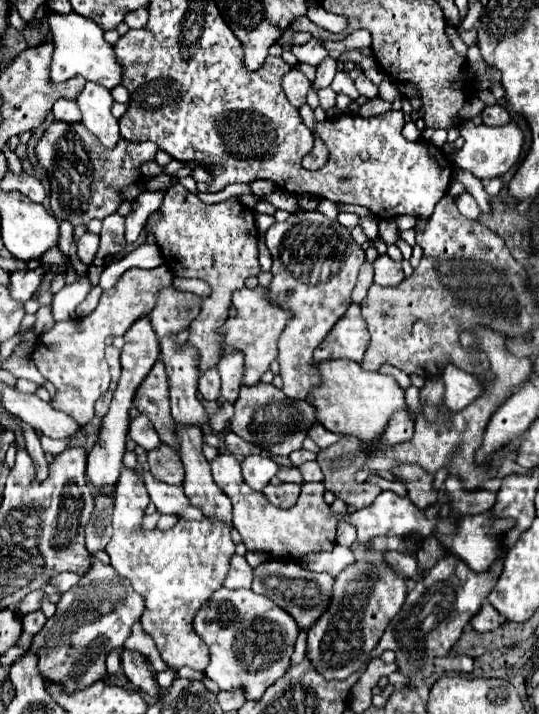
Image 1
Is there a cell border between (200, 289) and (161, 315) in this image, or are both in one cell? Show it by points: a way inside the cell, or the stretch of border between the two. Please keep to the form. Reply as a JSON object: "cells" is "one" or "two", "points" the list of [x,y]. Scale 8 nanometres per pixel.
{"cells":"two","points":[[172,286],[175,288],[175,291],[187,293],[191,292],[192,294],[197,294],[201,297]]}

